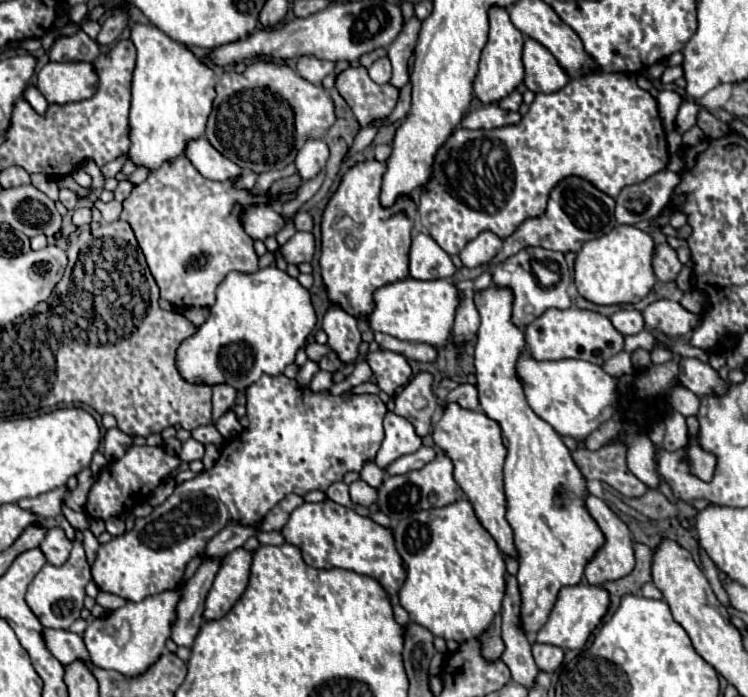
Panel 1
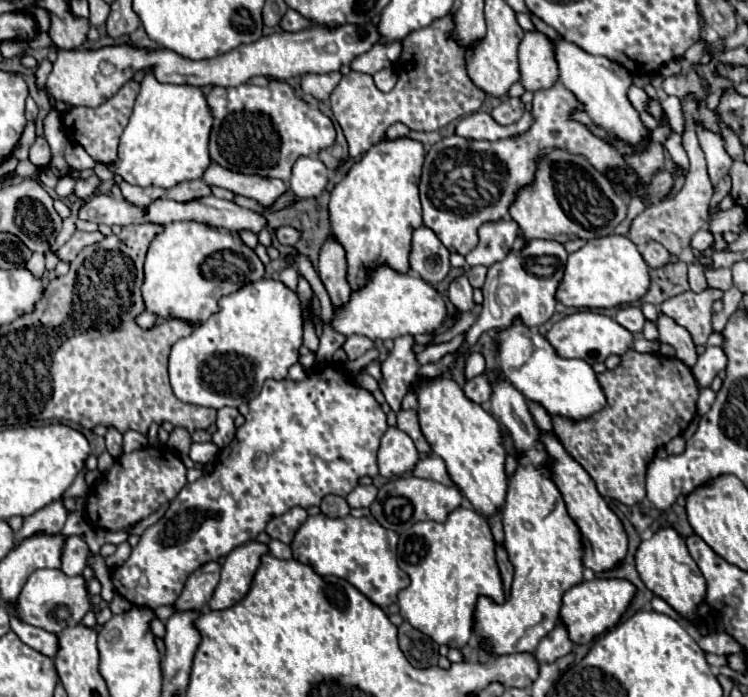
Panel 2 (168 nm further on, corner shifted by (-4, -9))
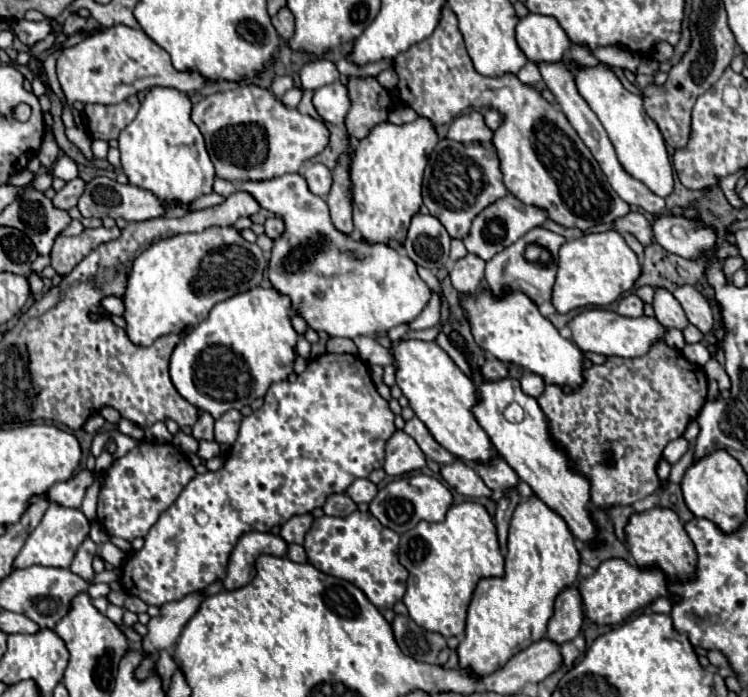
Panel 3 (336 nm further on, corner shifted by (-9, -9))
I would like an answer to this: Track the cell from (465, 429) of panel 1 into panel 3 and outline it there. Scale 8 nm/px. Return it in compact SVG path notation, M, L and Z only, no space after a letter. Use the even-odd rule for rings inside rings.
M419 339L393 341L389 353L395 359L395 379L399 389L409 399L411 409L427 425L435 441L461 461L491 461L495 455L491 449L493 445L471 411L477 403L475 383L453 363L453 359L435 341Z

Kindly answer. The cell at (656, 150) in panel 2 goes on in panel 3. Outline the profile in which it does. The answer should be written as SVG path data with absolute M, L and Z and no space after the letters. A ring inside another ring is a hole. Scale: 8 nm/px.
M471 111L465 115L459 115L453 119L447 137L451 141L461 141L461 143L469 143L469 141L491 141L493 139L493 131L483 123L481 113Z

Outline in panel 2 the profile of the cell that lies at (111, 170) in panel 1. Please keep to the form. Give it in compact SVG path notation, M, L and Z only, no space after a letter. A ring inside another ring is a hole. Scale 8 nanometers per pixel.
M90 175L88 179L76 179L76 189L74 189L74 195L76 197L90 197L98 187L100 187L100 177L96 175Z

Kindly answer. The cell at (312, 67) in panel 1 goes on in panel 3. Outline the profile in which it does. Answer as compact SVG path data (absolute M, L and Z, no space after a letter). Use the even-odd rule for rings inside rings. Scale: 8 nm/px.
M339 81L319 87L319 89L315 91L315 95L313 95L313 105L315 105L317 113L321 115L321 119L323 119L325 123L343 127L345 115L347 115L349 107L351 107L347 87L341 85Z

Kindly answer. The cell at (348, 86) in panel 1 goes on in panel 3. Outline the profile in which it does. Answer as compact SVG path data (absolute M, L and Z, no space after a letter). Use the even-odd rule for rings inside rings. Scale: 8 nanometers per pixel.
M449 7L441 9L435 31L421 43L411 45L405 53L399 53L393 63L399 75L399 87L393 91L385 91L375 77L349 79L347 89L351 95L351 109L345 125L355 139L363 139L377 123L387 121L393 99L405 101L417 115L431 119L435 125L449 123L465 109L491 107L505 117L492 141L509 193L527 205L547 209L551 221L583 231L597 223L613 223L613 219L629 211L629 205L615 195L599 163L579 139L563 111L543 99L541 91L521 83L517 75L485 77L475 71L463 35L459 33L457 17Z

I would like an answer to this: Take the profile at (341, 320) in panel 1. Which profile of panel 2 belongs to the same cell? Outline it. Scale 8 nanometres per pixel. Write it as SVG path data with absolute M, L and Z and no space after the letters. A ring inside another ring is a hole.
M330 235L320 251L320 263L318 263L320 279L330 295L332 307L344 307L350 301L350 287L346 283L346 259L344 249L336 243L336 239Z

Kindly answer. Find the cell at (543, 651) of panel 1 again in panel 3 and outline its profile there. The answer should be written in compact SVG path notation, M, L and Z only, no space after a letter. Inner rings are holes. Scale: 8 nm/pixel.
M575 585L563 589L553 605L553 617L549 619L547 637L555 643L571 641L579 635L583 623L583 605L579 599L579 589Z

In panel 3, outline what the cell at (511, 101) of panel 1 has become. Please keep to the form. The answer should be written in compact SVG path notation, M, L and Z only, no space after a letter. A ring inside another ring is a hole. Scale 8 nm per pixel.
M487 109L487 111L483 113L483 119L485 119L485 123L487 123L487 127L489 127L491 131L497 131L497 127L499 127L501 121L503 121L501 113L495 111L495 109Z

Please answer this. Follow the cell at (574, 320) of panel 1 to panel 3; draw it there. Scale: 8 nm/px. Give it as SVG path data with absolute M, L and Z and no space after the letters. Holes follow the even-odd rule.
M588 307L581 311L577 317L573 317L573 321L569 323L569 329L573 333L573 343L581 349L581 351L593 351L593 353L601 353L601 355L617 355L617 357L641 357L645 355L651 345L659 343L665 333L667 327L663 327L655 317L647 317L641 315L639 319L627 319L615 311L603 307Z

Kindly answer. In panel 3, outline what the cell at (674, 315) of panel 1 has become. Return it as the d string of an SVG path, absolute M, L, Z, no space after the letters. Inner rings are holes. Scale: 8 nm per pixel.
M681 285L673 291L673 295L681 303L689 323L693 323L703 333L709 333L713 329L713 309L693 285Z

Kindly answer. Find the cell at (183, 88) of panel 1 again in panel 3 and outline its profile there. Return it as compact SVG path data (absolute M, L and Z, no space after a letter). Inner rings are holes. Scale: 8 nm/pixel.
M153 87L137 117L121 131L119 151L121 167L131 185L151 191L165 205L191 203L193 199L213 191L215 167L205 151L205 141L197 125L191 121L191 99L175 89Z

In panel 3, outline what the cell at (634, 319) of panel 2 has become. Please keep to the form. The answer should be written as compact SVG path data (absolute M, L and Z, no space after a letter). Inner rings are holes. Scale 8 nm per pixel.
M635 293L625 295L617 305L617 313L625 315L625 317L641 317L643 315L643 301Z

